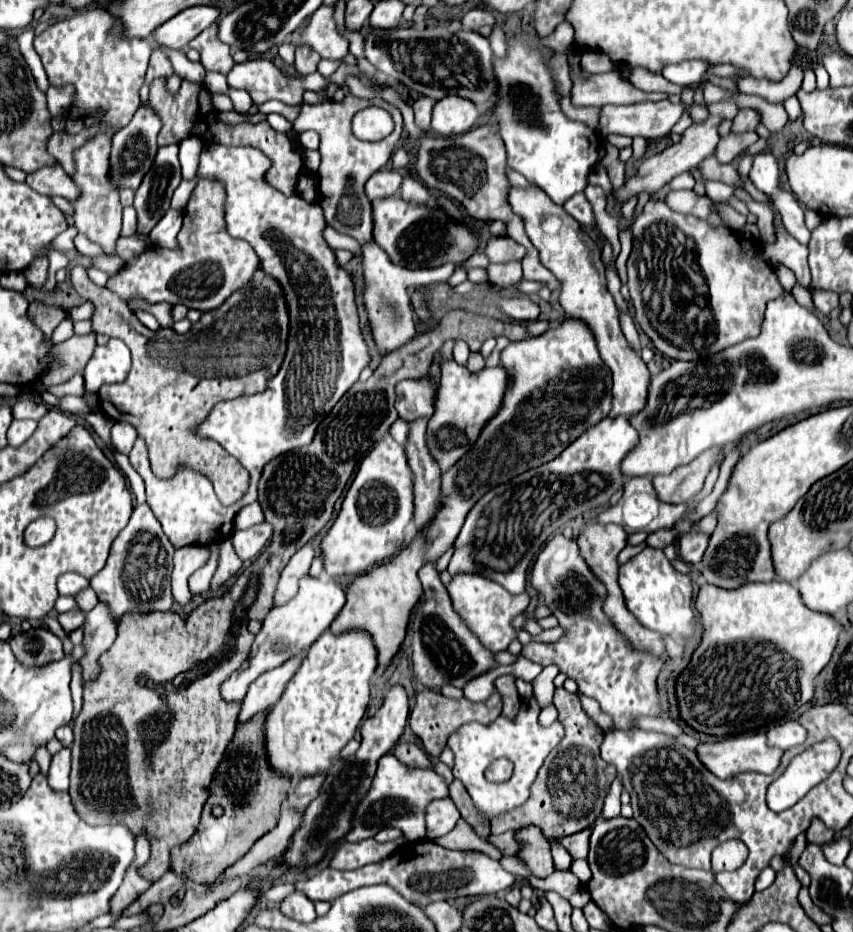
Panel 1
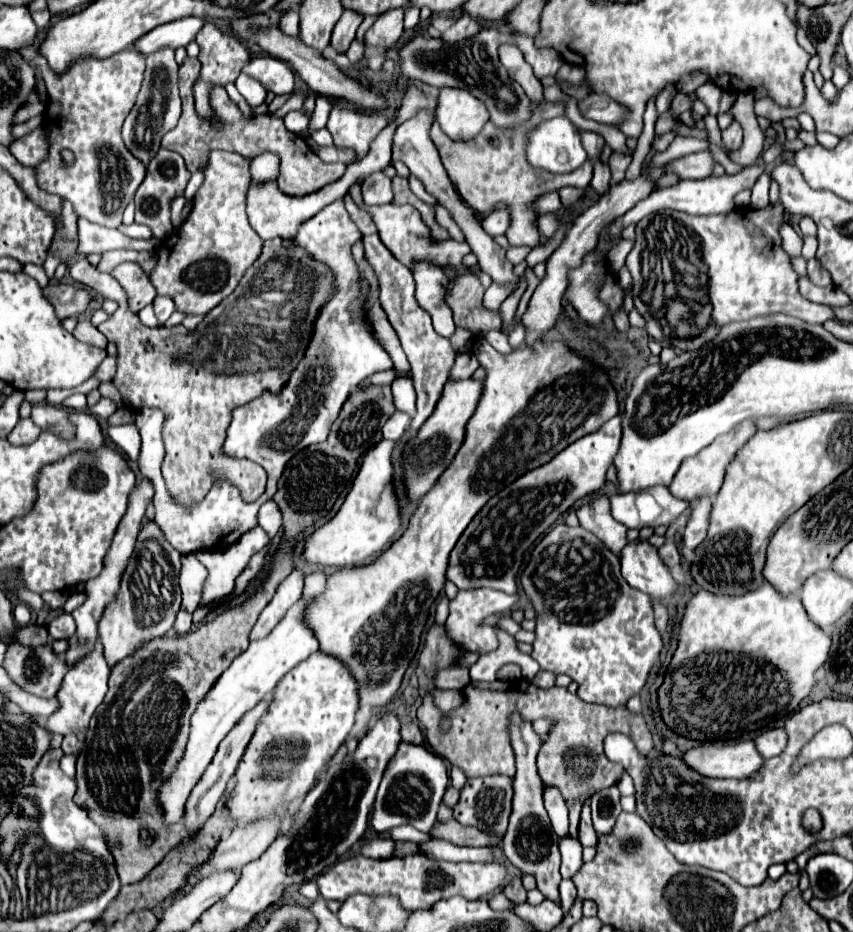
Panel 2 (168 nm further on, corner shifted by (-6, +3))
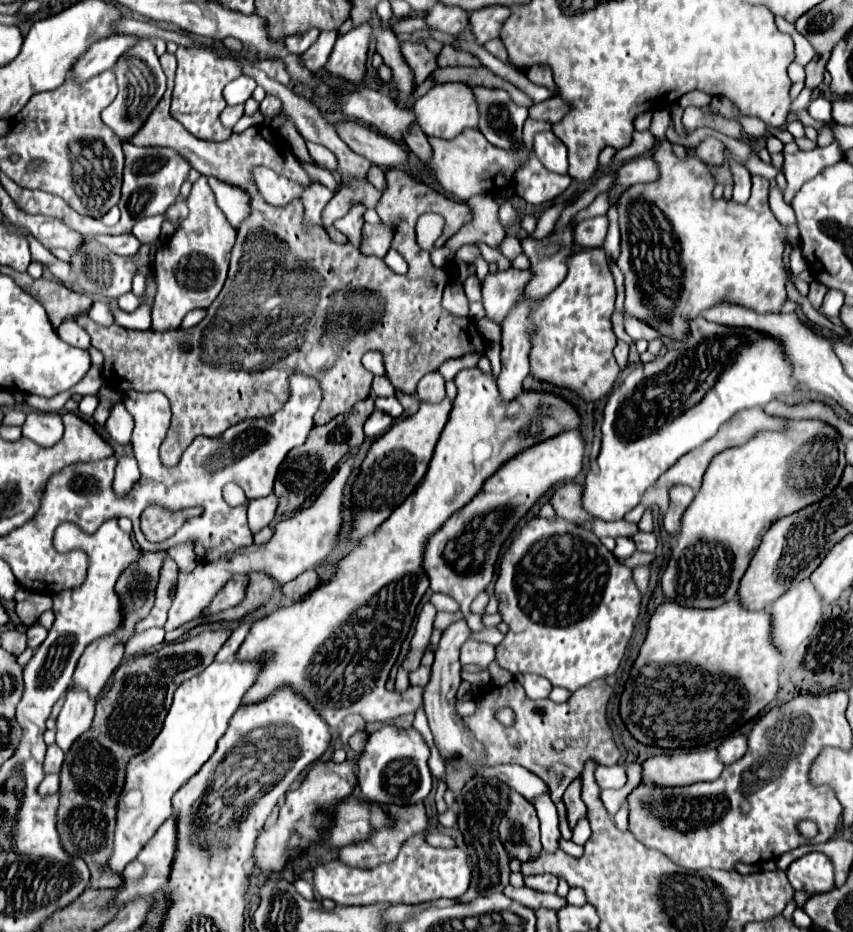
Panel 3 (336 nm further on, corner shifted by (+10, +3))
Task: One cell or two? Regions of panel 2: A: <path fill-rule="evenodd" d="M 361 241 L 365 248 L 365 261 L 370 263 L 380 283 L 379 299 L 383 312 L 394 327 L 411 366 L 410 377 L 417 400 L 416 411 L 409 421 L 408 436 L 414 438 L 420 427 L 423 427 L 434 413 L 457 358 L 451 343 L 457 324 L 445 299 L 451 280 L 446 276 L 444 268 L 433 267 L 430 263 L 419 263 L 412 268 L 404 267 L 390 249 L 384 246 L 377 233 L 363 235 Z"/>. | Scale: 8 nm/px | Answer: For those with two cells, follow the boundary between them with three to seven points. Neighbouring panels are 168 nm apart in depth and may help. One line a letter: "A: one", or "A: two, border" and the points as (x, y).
A: two, border (411, 268), (415, 300), (428, 313), (432, 327), (443, 337), (450, 339)

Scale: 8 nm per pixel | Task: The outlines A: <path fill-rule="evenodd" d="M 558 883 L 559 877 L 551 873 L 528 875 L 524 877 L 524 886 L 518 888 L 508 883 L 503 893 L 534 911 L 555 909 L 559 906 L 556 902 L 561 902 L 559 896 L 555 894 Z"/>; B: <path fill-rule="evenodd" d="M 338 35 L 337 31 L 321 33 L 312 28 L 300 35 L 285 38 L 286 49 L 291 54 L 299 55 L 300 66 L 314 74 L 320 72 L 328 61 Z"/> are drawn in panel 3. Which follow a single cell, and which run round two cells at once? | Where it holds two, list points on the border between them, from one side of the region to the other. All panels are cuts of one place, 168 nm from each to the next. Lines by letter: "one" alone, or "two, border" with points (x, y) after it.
A: two, border (525, 885), (540, 891), (554, 893)
B: two, border (321, 33), (314, 43), (298, 54)

